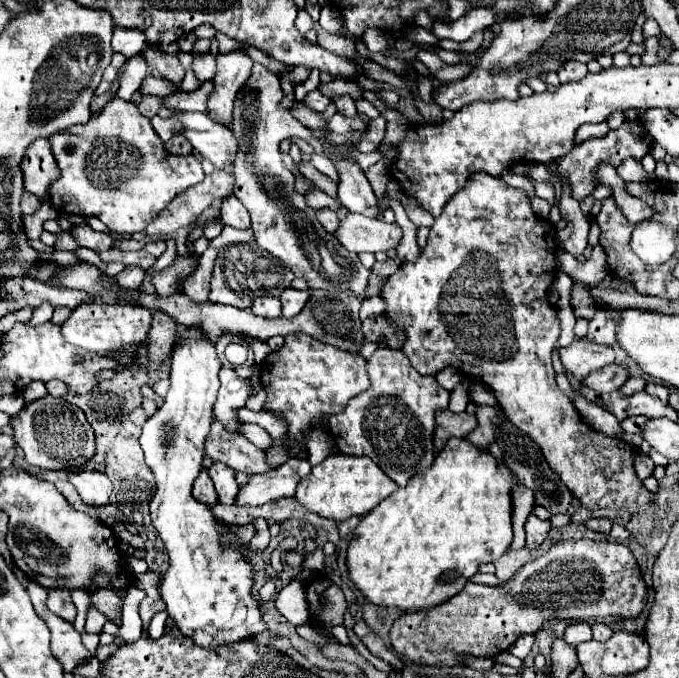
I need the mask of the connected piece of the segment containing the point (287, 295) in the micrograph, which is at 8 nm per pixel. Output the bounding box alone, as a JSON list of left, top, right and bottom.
[279,289,309,317]

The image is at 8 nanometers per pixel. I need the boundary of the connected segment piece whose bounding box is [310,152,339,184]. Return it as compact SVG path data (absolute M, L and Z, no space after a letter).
M313 152L310 162L315 168L330 177L333 182L339 183L339 175L330 159Z

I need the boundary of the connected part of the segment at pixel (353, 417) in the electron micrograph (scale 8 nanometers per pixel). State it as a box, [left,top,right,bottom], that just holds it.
[331,347,449,487]

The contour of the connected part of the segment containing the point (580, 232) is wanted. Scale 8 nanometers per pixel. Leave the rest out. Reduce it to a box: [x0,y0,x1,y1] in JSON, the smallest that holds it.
[557,183,589,257]

